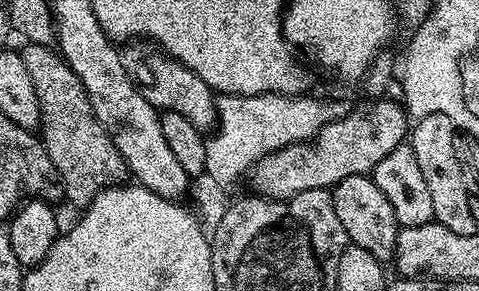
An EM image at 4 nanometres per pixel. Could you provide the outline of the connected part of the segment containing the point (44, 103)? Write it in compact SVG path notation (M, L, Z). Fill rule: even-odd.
M25 44L22 47L21 59L27 67L27 76L31 76L35 96L39 96L39 137L47 156L51 156L51 164L61 173L64 201L78 208L90 206L101 192L122 185L130 177L127 164L103 124L99 124L79 76L75 76L60 53L53 46Z

